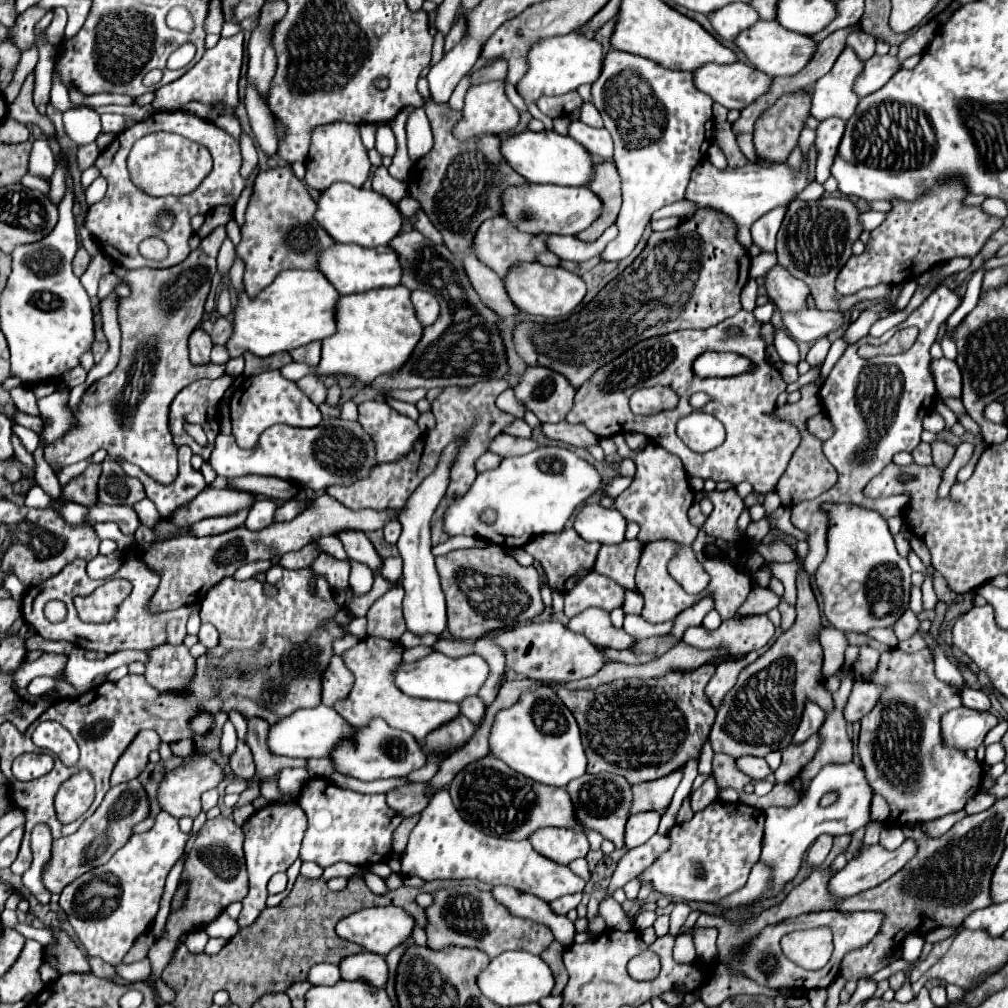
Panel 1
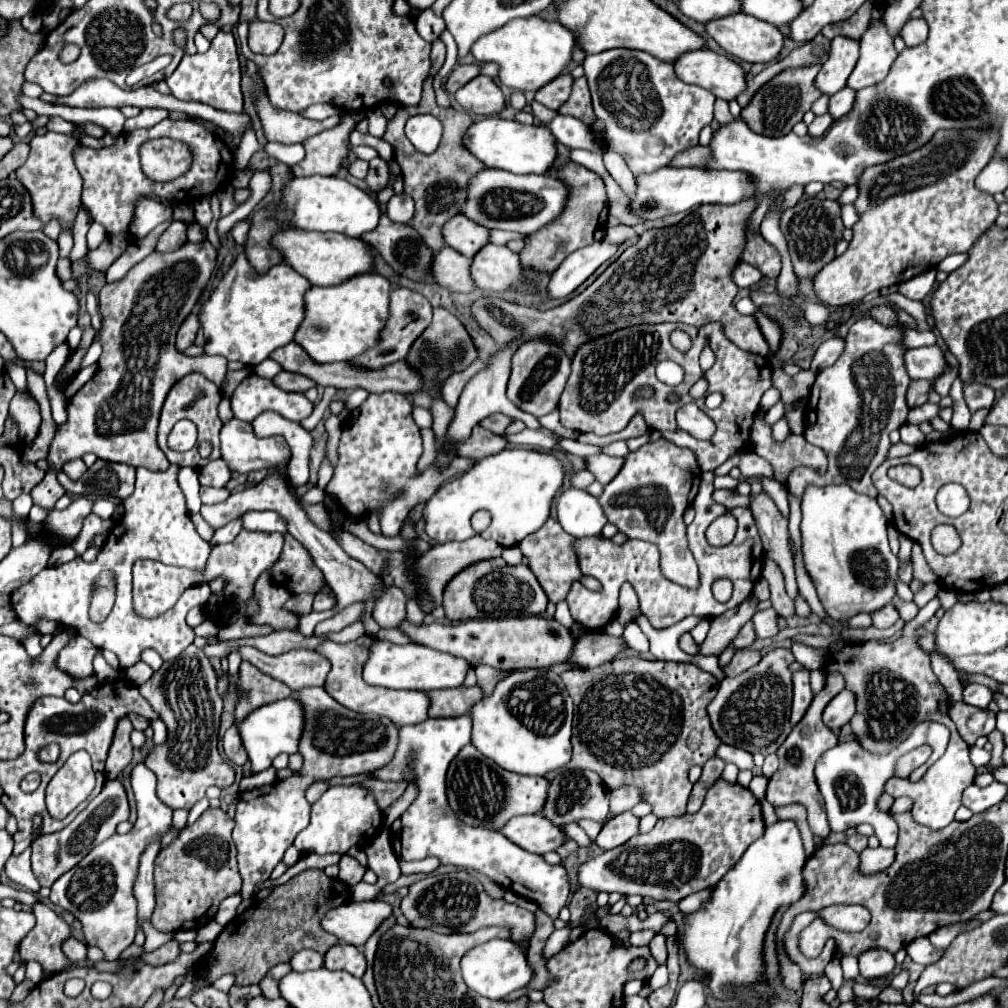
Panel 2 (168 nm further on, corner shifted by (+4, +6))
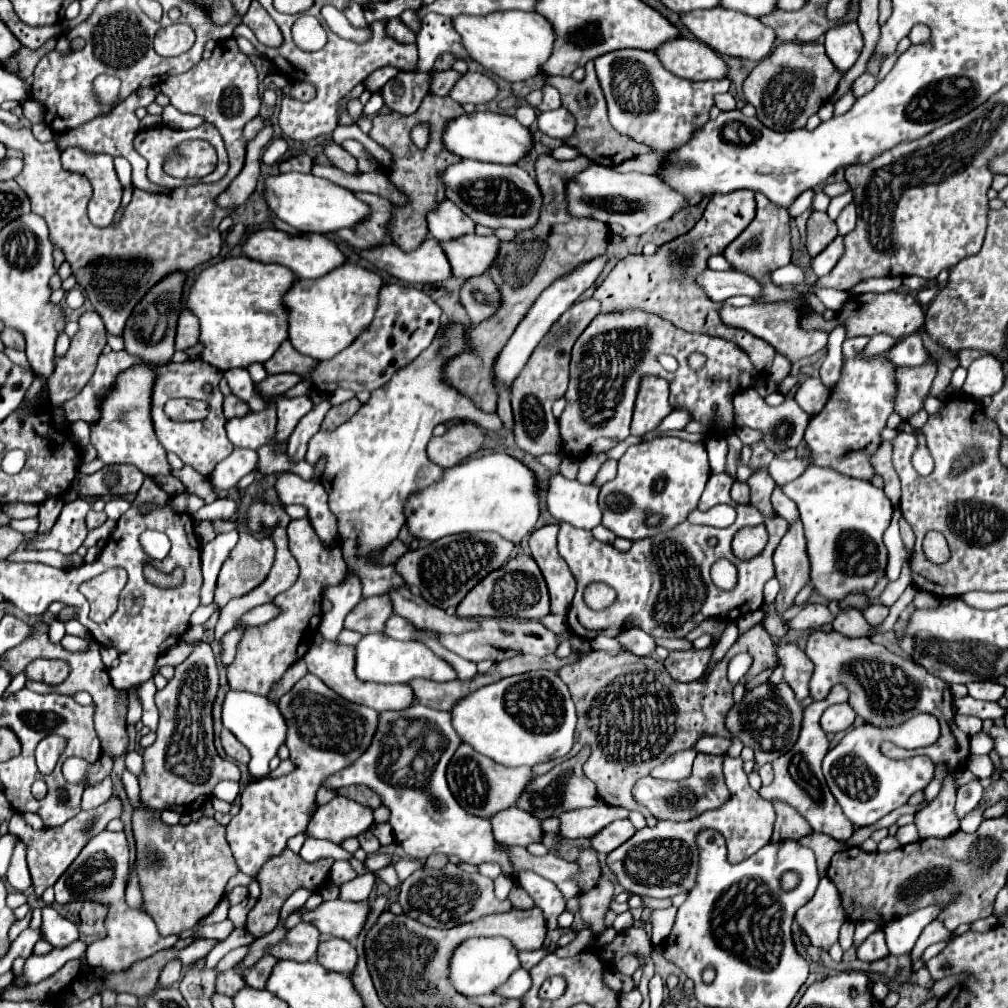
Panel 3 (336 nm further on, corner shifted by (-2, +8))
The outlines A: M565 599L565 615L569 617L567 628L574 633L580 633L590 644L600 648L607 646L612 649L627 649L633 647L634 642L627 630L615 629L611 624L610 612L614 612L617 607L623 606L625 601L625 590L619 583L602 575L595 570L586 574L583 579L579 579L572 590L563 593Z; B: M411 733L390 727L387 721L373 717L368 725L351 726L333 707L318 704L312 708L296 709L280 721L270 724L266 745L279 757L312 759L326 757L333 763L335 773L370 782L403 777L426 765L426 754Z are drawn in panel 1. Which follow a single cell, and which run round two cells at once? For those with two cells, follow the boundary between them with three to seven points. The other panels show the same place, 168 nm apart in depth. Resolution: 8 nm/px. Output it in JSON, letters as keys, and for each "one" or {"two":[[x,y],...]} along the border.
{"A":{"two":[[608,613],[601,608],[588,607],[570,618]]},"B":{"two":[[352,727],[352,735],[343,737],[329,751],[329,757]]}}

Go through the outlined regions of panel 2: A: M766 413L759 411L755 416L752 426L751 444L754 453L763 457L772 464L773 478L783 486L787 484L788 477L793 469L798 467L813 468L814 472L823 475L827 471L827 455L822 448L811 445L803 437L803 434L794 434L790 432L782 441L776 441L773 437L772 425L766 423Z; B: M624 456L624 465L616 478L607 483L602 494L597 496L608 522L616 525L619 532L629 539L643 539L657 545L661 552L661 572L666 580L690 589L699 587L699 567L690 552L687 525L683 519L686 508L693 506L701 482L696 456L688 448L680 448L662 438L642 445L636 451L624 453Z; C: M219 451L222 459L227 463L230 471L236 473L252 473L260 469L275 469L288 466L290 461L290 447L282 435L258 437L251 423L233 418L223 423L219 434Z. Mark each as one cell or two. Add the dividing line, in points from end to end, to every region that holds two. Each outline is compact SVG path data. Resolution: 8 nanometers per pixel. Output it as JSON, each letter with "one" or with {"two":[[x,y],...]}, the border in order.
{"A":"one","B":"one","C":"one"}

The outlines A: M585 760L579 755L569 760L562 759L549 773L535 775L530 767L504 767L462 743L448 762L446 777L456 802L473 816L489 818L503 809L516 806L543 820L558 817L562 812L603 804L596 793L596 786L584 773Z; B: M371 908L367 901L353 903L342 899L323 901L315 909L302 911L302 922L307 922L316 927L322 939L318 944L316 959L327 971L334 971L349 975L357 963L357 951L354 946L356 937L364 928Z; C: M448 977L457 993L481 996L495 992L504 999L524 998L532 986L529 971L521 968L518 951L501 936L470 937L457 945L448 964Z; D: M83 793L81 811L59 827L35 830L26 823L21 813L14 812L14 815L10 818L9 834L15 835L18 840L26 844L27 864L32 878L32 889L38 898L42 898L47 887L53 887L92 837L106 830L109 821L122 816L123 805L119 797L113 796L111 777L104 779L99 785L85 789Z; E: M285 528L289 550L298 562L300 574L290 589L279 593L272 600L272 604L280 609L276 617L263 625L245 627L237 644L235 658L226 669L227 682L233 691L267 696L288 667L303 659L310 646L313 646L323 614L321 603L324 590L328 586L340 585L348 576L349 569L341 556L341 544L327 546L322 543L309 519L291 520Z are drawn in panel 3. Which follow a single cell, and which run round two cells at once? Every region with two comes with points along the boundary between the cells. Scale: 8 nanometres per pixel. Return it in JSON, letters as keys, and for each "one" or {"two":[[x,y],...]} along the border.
{"A":{"two":[[535,775],[515,801],[516,805]]},"B":{"two":[[322,938],[324,936],[343,938],[353,945]]},"C":{"two":[[521,968],[517,968],[495,991]]},"D":{"two":[[113,796],[110,796],[95,808],[81,811]]},"E":"one"}

